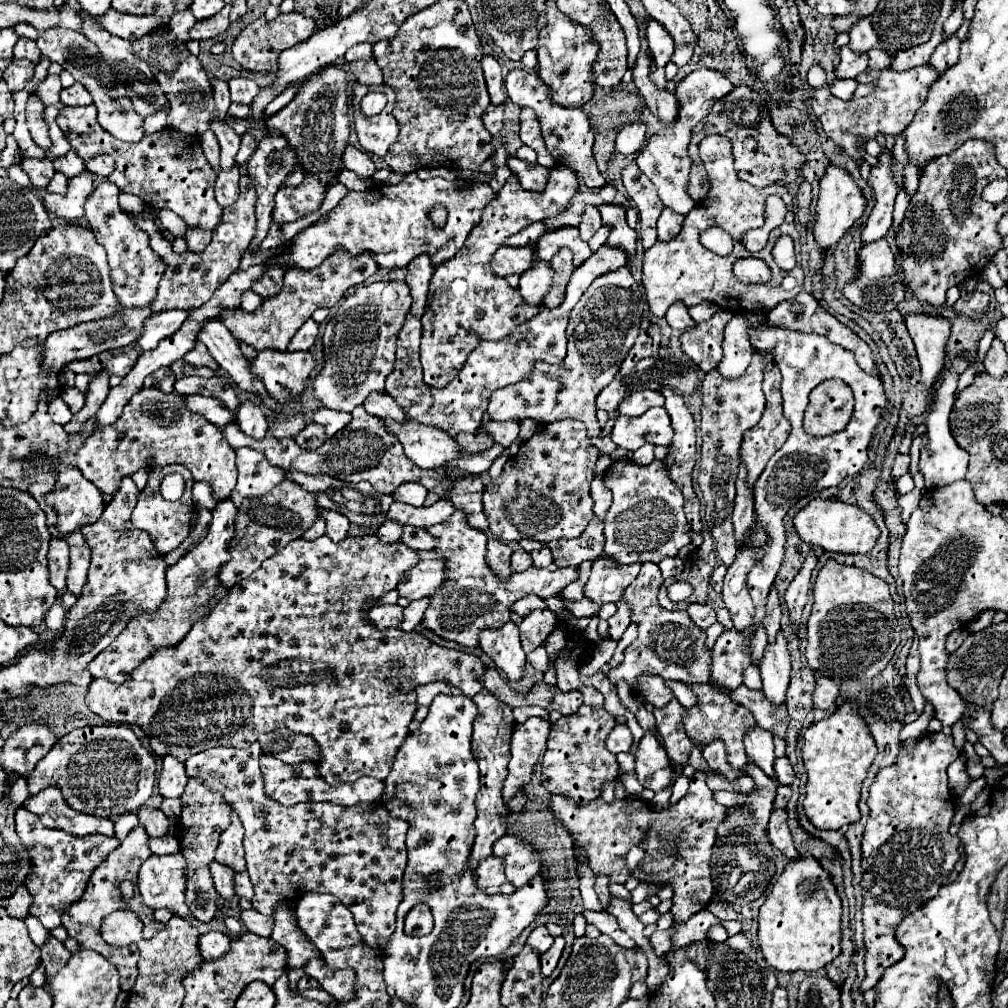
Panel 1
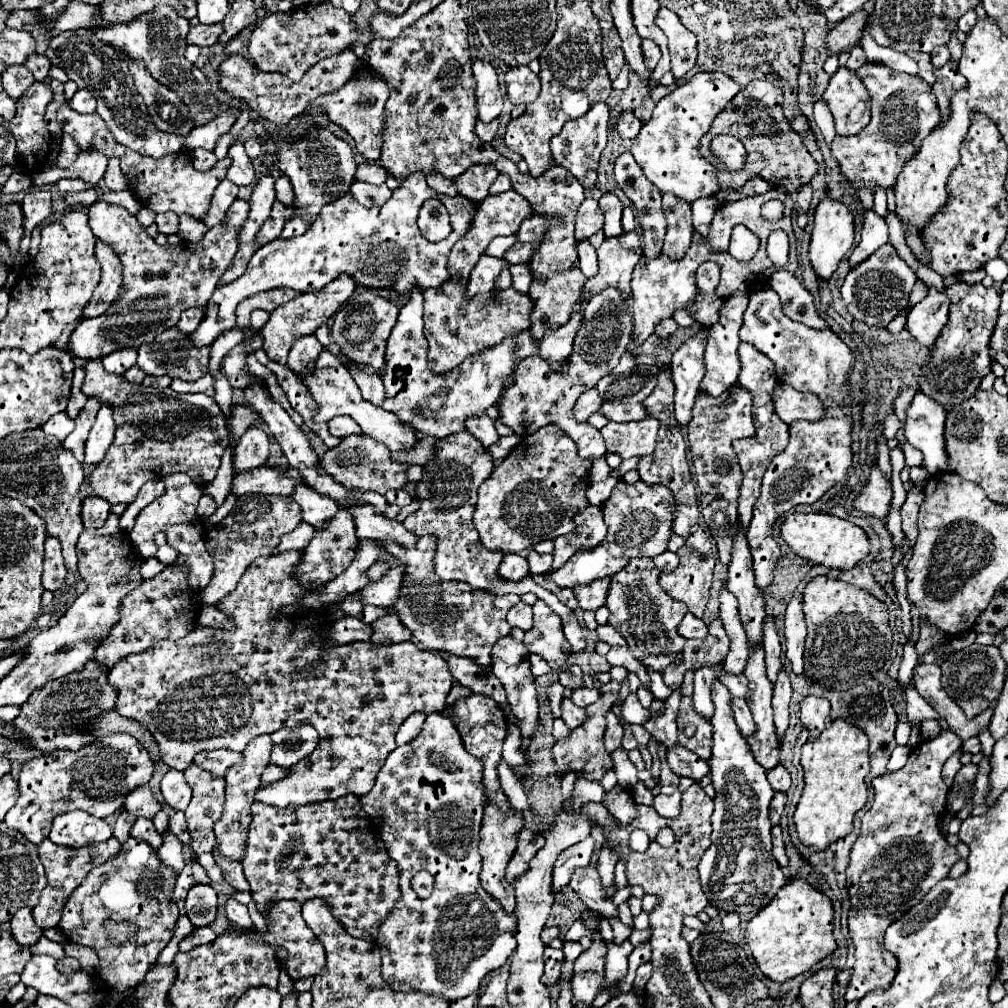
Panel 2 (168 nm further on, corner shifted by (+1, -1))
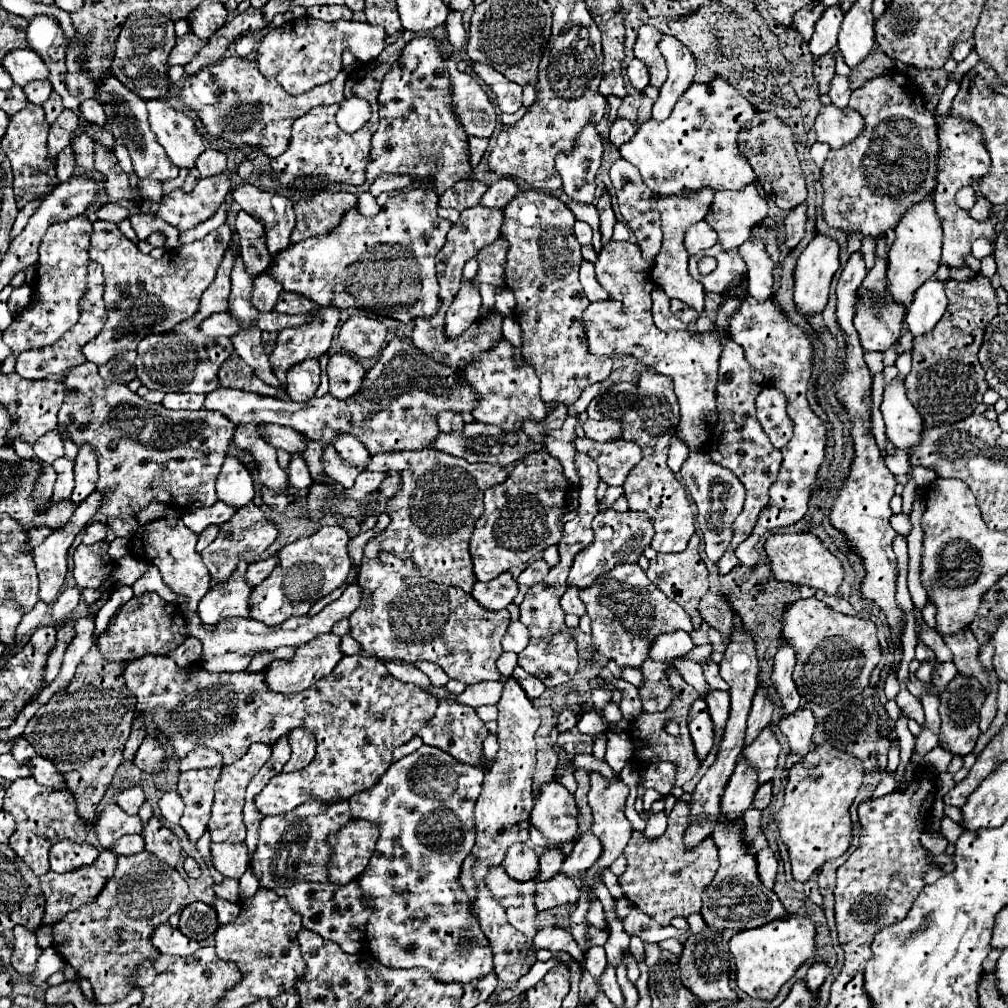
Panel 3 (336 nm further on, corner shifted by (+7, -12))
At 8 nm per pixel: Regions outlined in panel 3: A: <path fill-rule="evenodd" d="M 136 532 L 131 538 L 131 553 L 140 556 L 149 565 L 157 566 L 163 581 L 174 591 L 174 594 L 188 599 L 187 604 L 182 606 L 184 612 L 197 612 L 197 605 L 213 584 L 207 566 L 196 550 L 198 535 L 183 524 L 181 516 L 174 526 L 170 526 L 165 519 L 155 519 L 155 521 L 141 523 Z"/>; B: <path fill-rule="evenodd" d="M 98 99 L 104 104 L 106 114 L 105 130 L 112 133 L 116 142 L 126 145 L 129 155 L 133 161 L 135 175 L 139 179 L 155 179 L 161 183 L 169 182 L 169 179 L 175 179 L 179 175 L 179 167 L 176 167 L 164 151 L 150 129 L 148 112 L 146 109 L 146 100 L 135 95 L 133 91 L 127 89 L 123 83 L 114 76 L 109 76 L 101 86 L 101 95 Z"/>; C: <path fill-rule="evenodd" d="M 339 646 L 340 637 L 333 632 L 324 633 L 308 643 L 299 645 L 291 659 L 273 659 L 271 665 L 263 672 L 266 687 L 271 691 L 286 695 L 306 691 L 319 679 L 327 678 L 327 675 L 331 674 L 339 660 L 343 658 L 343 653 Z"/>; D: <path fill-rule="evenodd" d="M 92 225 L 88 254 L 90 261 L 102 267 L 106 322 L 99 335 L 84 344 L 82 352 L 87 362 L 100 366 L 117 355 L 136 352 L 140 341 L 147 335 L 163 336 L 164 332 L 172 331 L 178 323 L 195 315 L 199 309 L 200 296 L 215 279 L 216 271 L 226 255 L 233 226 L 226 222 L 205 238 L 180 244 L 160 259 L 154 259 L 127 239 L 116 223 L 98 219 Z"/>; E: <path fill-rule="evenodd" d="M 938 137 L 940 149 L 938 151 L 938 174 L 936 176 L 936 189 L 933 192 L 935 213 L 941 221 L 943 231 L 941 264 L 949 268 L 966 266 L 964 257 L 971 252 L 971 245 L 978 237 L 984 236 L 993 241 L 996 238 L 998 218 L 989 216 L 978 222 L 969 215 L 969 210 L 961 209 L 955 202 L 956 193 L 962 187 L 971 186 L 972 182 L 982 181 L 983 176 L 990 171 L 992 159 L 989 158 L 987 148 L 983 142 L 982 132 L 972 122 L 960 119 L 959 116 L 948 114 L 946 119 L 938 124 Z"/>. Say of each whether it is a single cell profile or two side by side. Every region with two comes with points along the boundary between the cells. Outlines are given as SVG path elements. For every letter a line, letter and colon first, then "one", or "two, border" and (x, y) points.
A: one
B: one
C: one
D: one
E: one

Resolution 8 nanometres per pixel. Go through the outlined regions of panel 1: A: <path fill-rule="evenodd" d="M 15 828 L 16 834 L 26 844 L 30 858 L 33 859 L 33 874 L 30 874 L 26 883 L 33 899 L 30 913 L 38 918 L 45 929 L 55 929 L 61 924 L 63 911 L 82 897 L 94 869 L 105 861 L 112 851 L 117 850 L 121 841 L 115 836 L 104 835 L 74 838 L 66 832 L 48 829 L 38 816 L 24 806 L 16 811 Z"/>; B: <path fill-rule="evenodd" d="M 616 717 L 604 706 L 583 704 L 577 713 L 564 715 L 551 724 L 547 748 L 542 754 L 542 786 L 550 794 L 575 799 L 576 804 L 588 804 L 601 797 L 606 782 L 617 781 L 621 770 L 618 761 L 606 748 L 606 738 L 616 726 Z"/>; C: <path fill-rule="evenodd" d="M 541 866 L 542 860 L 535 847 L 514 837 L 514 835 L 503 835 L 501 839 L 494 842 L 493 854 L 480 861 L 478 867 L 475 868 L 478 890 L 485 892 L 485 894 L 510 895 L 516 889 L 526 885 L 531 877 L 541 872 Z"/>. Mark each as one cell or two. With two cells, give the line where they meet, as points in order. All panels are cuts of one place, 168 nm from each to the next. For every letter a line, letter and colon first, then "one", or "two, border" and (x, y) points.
A: one
B: one
C: two, border (492, 854), (503, 859), (505, 877), (515, 889)

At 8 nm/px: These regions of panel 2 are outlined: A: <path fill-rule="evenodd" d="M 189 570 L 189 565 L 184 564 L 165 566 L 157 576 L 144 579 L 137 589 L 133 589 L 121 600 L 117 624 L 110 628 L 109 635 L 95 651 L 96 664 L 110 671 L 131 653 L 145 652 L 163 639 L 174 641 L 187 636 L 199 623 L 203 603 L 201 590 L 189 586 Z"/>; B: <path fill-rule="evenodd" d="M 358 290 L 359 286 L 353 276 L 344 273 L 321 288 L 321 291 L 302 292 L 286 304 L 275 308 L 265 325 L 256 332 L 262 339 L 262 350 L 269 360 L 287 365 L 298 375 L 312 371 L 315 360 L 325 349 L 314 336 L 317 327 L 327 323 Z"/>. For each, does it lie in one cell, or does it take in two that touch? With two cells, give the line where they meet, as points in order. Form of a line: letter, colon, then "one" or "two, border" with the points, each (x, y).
A: one
B: two, border (313, 335), (299, 336), (291, 343), (286, 364)

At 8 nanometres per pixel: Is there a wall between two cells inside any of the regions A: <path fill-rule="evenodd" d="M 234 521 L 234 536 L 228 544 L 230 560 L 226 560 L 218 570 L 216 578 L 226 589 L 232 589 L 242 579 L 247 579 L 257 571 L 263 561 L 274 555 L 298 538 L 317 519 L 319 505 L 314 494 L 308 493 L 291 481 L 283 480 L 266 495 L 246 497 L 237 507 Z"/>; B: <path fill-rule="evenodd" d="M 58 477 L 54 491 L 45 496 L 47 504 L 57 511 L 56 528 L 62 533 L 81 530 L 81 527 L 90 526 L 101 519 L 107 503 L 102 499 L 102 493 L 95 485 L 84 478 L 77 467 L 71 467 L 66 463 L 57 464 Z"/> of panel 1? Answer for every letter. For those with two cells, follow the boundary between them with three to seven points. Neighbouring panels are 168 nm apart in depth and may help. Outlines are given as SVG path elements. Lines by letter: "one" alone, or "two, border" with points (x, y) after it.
A: one
B: one

